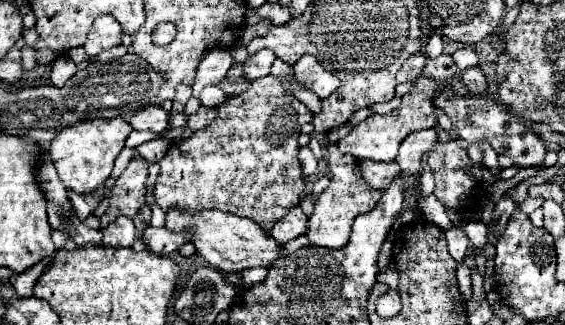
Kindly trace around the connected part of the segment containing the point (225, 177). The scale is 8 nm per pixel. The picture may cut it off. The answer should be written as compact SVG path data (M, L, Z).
M266 76L254 80L248 92L230 96L218 106L218 116L210 122L210 126L196 130L190 138L170 146L170 150L158 162L160 176L154 188L156 202L162 210L168 210L170 206L186 210L216 208L236 216L246 216L254 220L266 232L266 236L270 236L272 226L282 220L292 206L300 204L300 198L306 190L306 176L302 174L298 160L298 136L302 124L310 120L312 112L288 90L284 90L278 78Z

